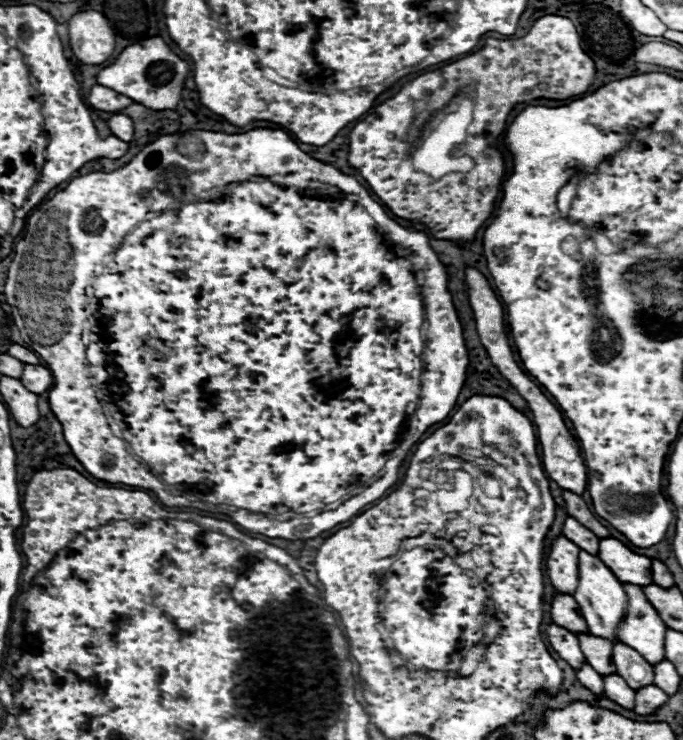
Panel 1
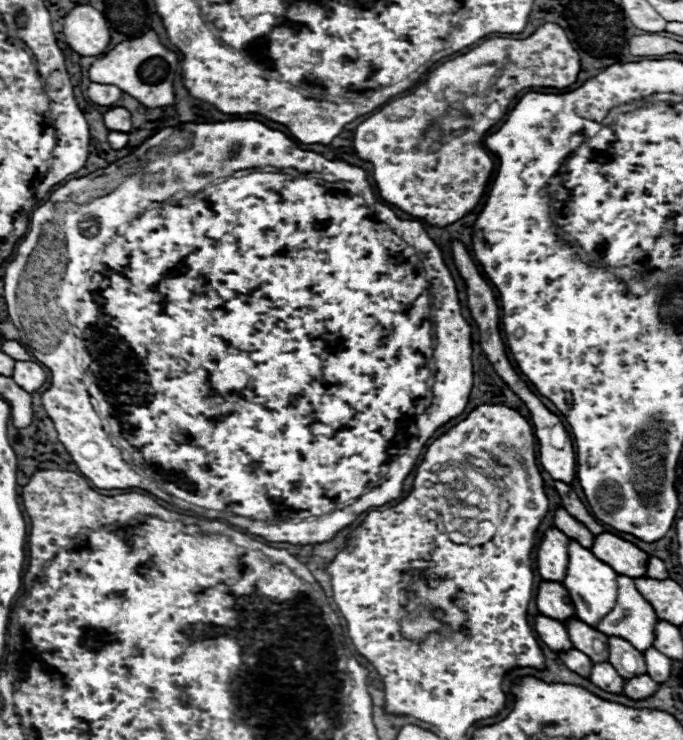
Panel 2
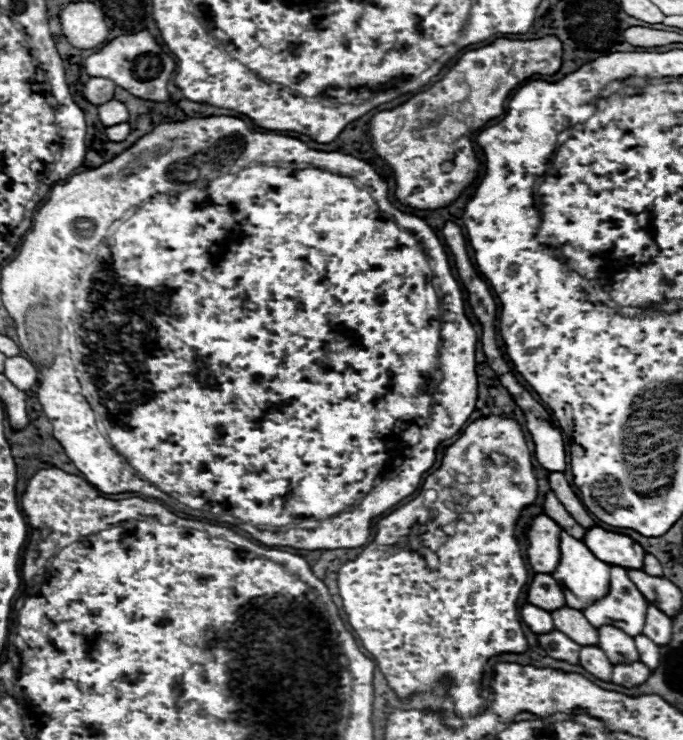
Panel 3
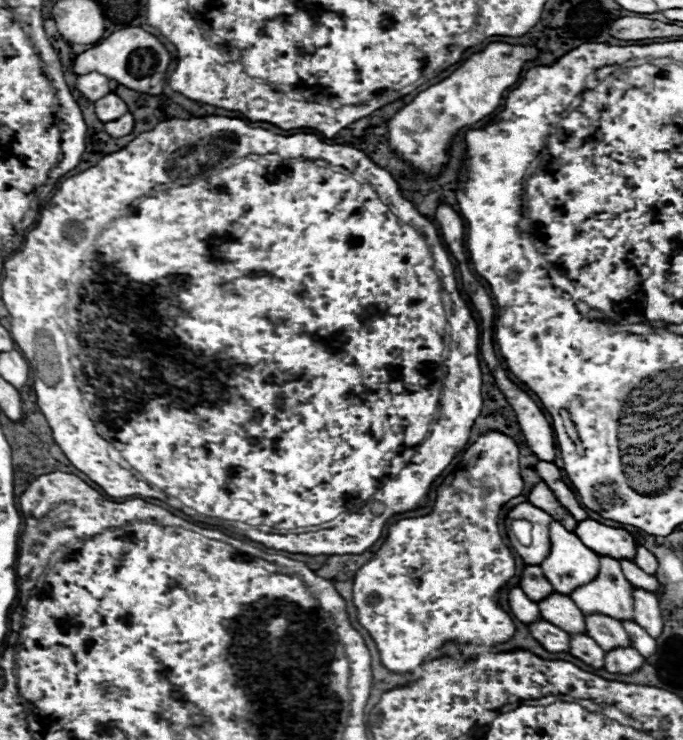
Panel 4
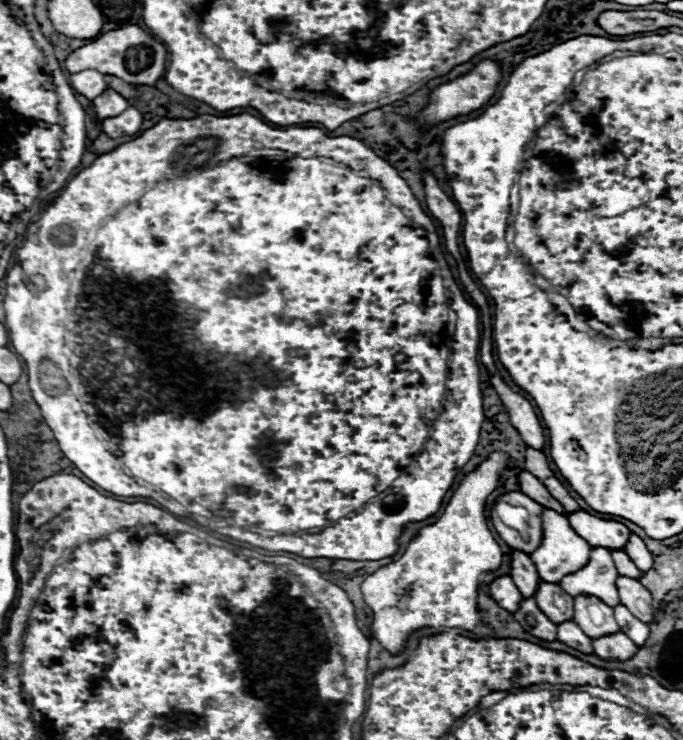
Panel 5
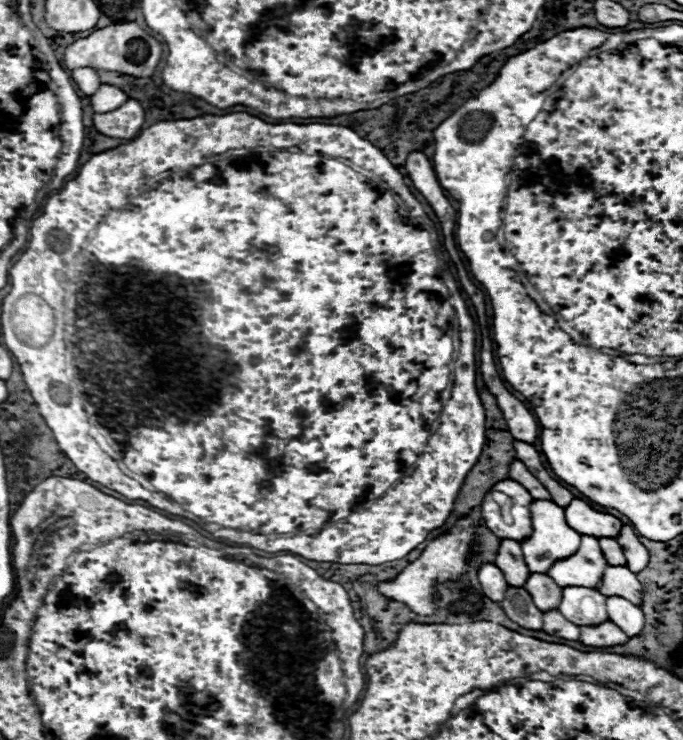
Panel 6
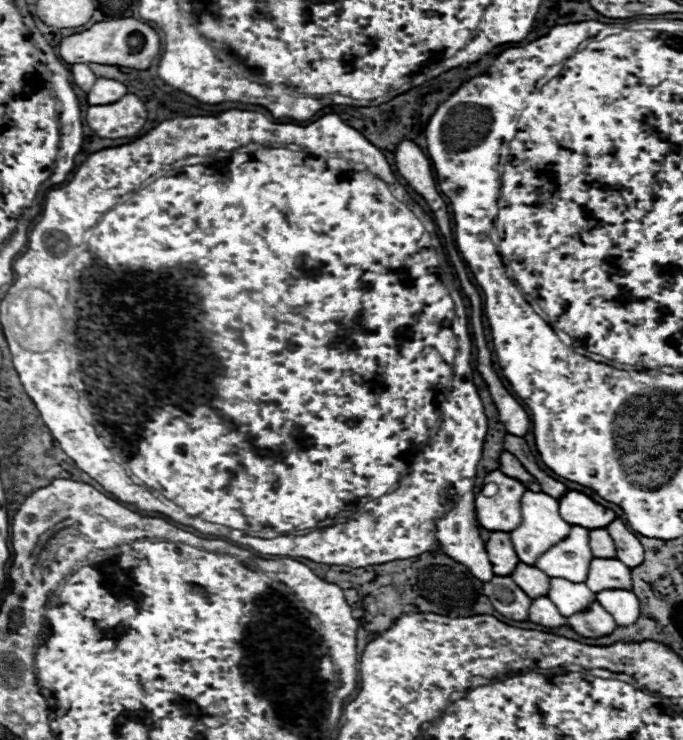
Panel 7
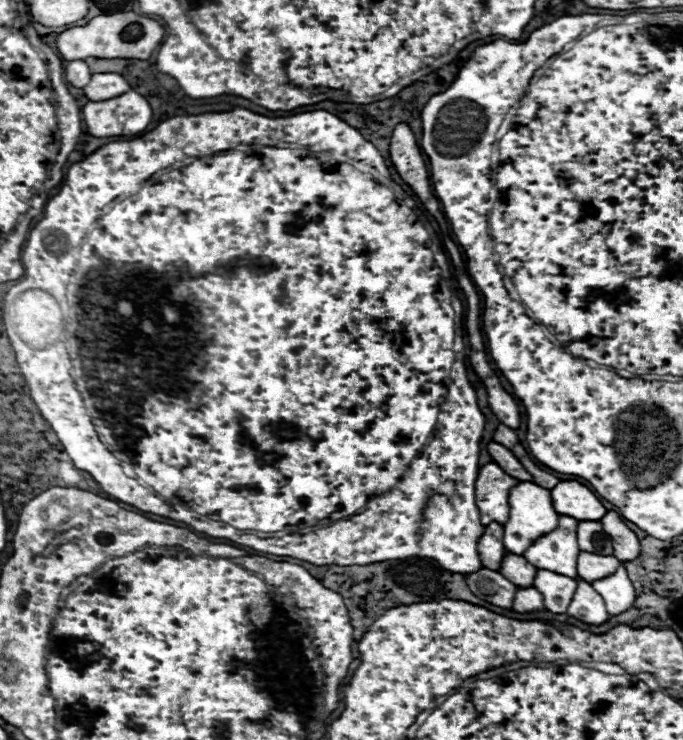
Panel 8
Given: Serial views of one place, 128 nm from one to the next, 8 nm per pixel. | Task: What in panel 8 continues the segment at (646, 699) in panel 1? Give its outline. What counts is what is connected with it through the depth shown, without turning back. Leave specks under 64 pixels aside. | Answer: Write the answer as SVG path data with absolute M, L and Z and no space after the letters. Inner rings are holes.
M582 580L578 582L576 596L568 606L568 614L586 624L604 624L610 618L602 596L588 582L582 582Z

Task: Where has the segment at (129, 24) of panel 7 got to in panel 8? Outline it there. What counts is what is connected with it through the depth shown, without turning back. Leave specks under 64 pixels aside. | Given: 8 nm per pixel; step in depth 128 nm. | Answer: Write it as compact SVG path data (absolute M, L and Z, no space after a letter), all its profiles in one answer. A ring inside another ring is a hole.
M120 12L110 16L96 16L86 26L76 26L62 32L56 40L58 52L64 60L84 60L84 58L136 58L148 60L152 52L160 46L164 38L164 28L144 16L134 12Z

